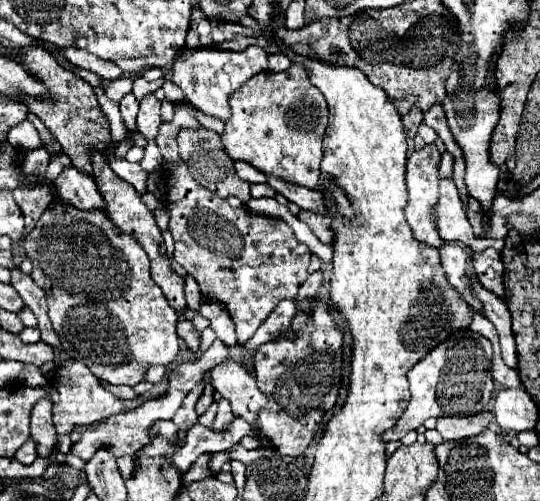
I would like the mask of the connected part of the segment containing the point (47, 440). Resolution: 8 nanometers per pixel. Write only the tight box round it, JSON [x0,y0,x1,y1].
[31,398,57,456]

